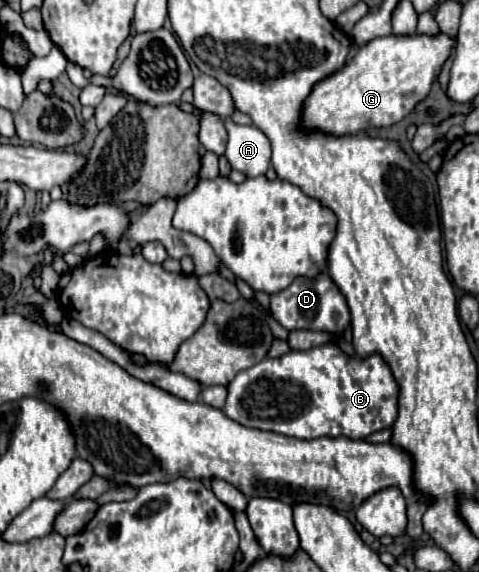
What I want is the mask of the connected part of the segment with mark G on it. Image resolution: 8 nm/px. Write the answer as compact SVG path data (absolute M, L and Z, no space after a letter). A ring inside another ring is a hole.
M438 32L436 36L382 36L364 44L342 70L318 82L304 104L302 126L326 134L358 134L366 128L392 126L404 120L420 102L424 102L438 80L444 60L450 58L456 38Z

